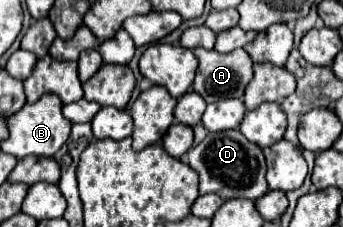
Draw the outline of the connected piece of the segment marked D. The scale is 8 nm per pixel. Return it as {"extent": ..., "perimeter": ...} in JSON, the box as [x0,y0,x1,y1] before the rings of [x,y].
{"extent":[188,129,268,201],"perimeter":[[[238,129],[208,133],[198,147],[188,151],[188,159],[190,167],[194,167],[194,171],[200,175],[200,195],[216,193],[226,201],[232,197],[258,199],[268,191],[264,153],[260,147],[256,147],[256,143],[244,139]]]}

